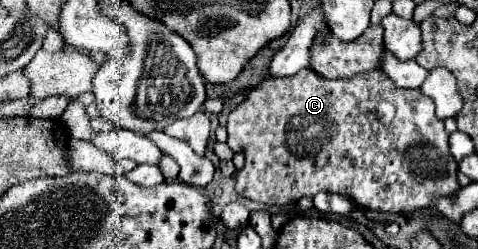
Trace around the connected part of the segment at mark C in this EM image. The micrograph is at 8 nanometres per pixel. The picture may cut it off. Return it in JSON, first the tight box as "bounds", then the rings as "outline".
{"bounds":[226,69,458,213],"outline":[[[310,69],[298,71],[292,77],[264,79],[258,87],[250,89],[250,93],[246,95],[246,99],[240,105],[236,105],[230,111],[226,127],[228,127],[228,145],[234,151],[242,151],[246,157],[244,167],[236,175],[236,193],[240,193],[242,197],[248,197],[252,201],[258,201],[258,203],[278,205],[278,207],[292,205],[294,201],[298,201],[304,195],[314,197],[320,191],[328,191],[328,193],[338,193],[338,195],[348,195],[354,201],[358,201],[370,209],[400,213],[400,211],[408,211],[408,209],[426,209],[432,205],[434,197],[450,195],[458,189],[456,161],[452,159],[452,155],[448,151],[448,133],[444,131],[444,123],[440,119],[436,119],[436,115],[434,115],[434,103],[426,95],[422,95],[418,89],[396,87],[396,83],[392,79],[388,79],[388,75],[384,75],[380,69],[358,73],[350,79],[324,79],[320,73],[314,73]]]}

